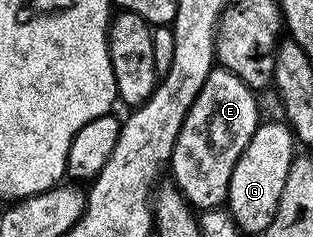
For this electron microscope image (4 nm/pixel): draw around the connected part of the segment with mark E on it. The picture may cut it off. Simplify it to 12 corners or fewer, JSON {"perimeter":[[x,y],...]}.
{"perimeter":[[215,66],[184,118],[172,182],[195,210],[227,203],[260,123],[255,89]]}

